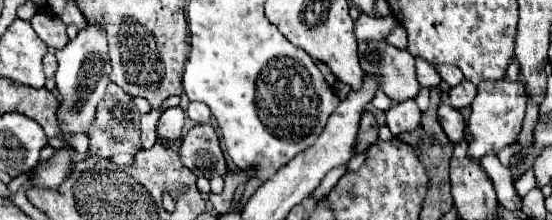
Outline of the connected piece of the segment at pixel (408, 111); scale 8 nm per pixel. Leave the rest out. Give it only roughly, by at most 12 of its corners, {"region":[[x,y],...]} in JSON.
{"region":[[414,100],[394,104],[386,124],[394,136],[420,124]]}

